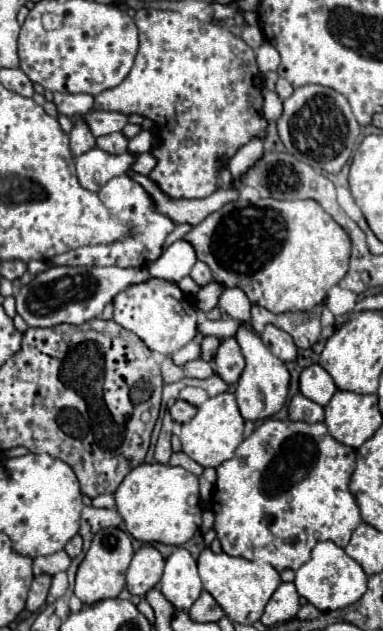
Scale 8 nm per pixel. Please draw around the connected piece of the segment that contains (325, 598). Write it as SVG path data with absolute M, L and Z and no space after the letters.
M327 540L327 542L317 542L317 546L311 550L311 558L297 570L295 586L297 592L307 602L311 602L321 612L329 612L329 610L341 610L357 602L367 590L367 574L363 572L359 562L355 562L345 554L341 546Z

